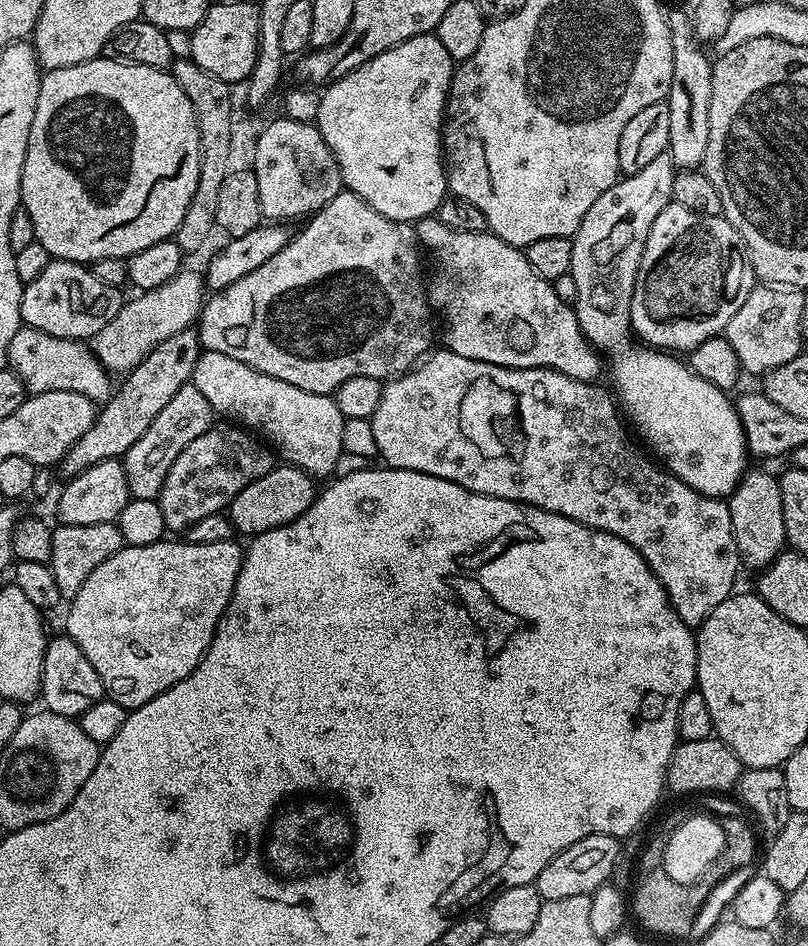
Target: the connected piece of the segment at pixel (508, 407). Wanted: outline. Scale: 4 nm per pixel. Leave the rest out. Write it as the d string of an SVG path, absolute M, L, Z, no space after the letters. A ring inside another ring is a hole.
M447 350L435 352L433 351L427 358L421 360L411 372L405 372L399 378L389 379L382 387L382 398L378 402L378 410L374 410L370 427L372 427L372 440L376 443L381 458L384 459L381 461L387 467L425 472L434 478L446 478L446 482L454 482L474 494L506 498L519 504L529 504L535 508L550 510L554 514L562 514L579 524L585 524L588 528L597 528L622 538L630 546L634 546L638 554L642 554L642 558L663 586L678 618L682 618L682 622L690 626L703 624L706 618L710 618L710 614L714 614L714 610L718 610L718 606L724 599L733 595L735 588L732 587L736 584L736 571L741 571L742 565L730 526L730 510L727 503L715 496L696 492L690 486L686 486L686 482L682 482L667 468L657 463L655 459L647 460L628 441L629 429L609 389L608 393L606 389L599 388L601 386L599 383L576 380L573 376L556 372L553 368L503 368L490 362L478 362L474 358L462 358L462 354L454 354Z

